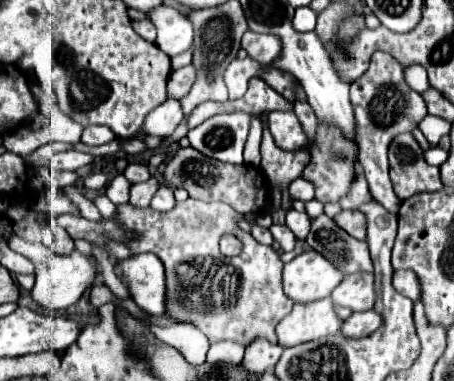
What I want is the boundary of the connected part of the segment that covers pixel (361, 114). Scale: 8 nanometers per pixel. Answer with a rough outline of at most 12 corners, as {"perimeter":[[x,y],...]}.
{"perimeter":[[372,54],[350,86],[370,194],[396,214],[388,146],[428,116],[404,66]]}

